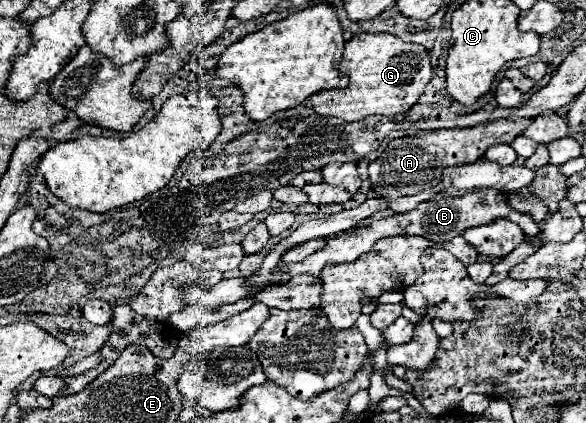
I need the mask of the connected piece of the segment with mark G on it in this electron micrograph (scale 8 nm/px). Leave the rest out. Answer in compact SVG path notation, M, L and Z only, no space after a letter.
M356 33L346 41L340 71L350 77L346 89L324 89L310 97L316 113L340 117L348 123L362 121L368 115L402 115L422 95L430 81L430 55L422 45L406 43L390 33Z

